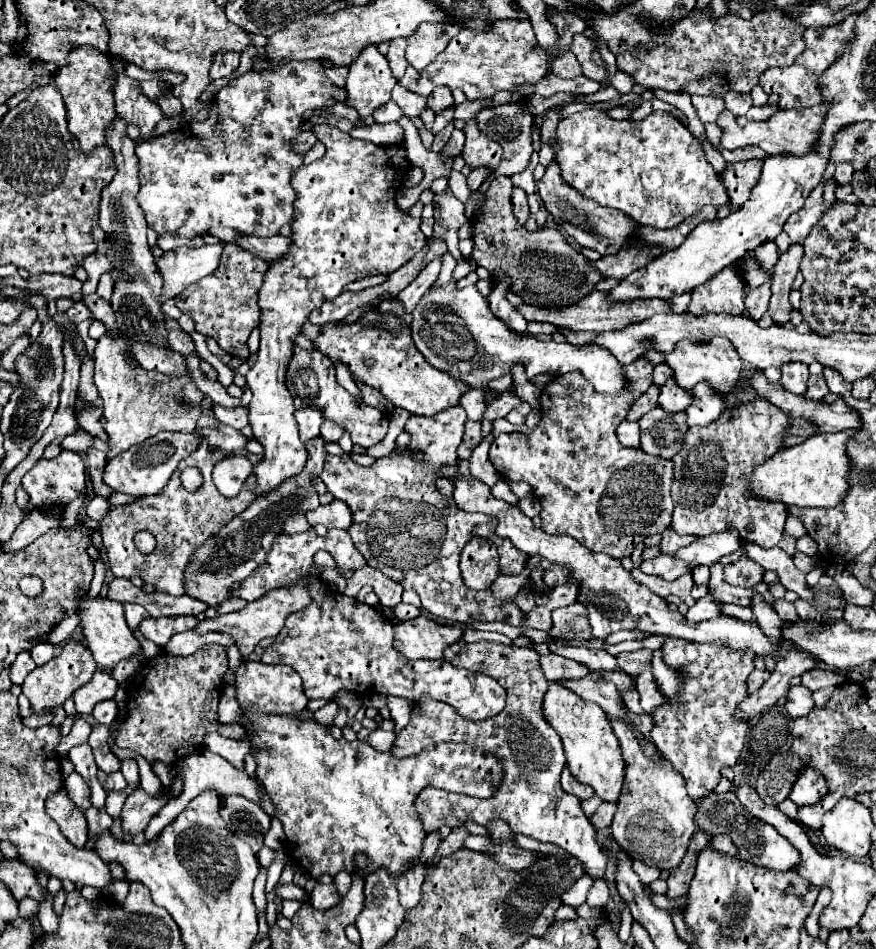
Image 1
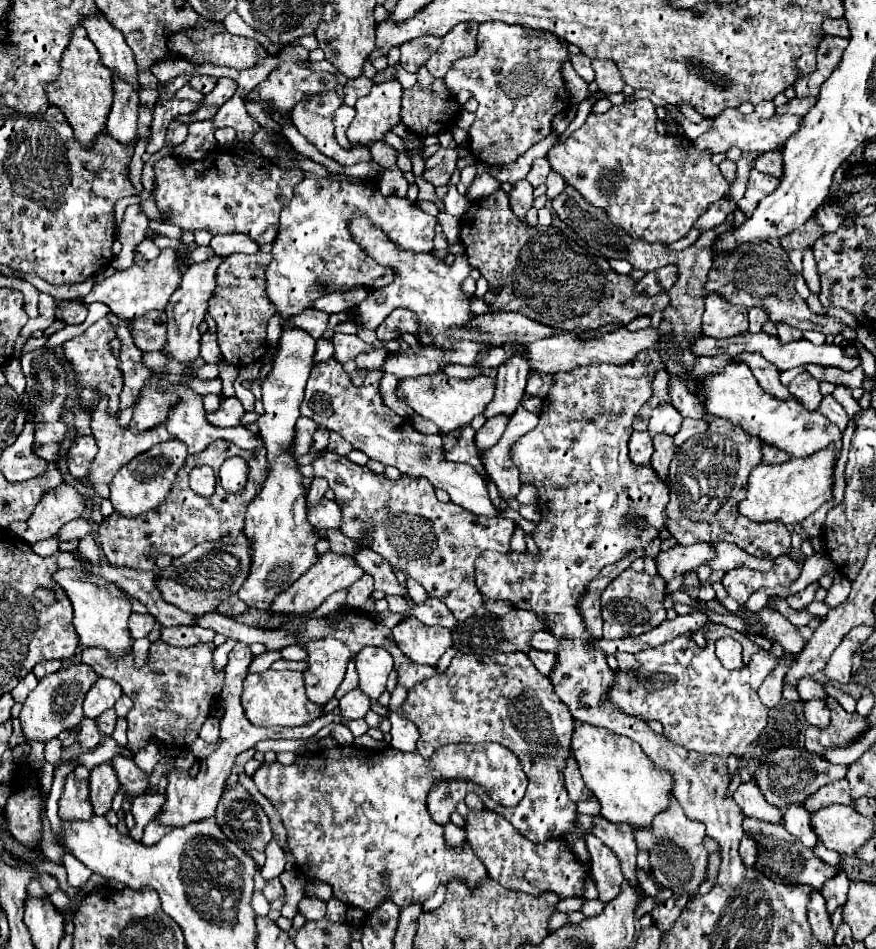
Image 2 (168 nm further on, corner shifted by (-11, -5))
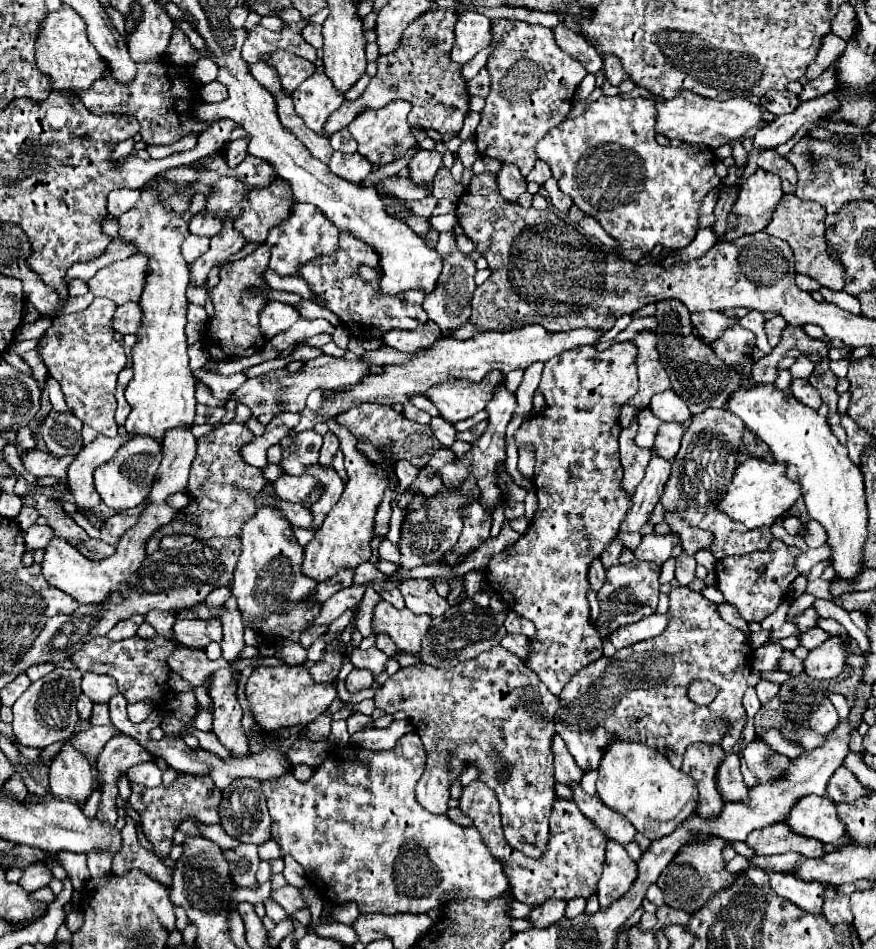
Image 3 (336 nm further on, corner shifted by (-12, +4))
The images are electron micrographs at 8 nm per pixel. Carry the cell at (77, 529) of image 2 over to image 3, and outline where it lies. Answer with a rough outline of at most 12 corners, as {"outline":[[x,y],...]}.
{"outline":[[33,525],[25,531],[25,549],[37,551],[53,537],[49,525]]}

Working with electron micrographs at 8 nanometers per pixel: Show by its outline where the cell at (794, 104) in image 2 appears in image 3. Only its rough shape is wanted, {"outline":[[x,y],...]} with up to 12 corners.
{"outline":[[831,63],[803,87],[801,101],[837,89],[837,67]]}

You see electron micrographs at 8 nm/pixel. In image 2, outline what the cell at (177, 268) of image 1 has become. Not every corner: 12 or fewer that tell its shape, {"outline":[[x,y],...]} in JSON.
{"outline":[[176,252],[132,264],[94,284],[104,302],[122,320],[166,310],[182,282]]}

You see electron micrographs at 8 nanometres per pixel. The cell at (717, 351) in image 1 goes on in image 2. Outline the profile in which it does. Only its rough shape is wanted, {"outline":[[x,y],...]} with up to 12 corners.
{"outline":[[750,366],[698,378],[710,416],[732,420],[792,456],[842,432],[818,410],[764,394]]}

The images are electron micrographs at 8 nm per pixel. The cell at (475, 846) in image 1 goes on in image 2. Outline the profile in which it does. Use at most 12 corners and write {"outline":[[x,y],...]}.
{"outline":[[490,742],[374,760],[264,762],[298,870],[372,912],[456,876],[426,798],[474,782],[500,806],[528,784]]}

